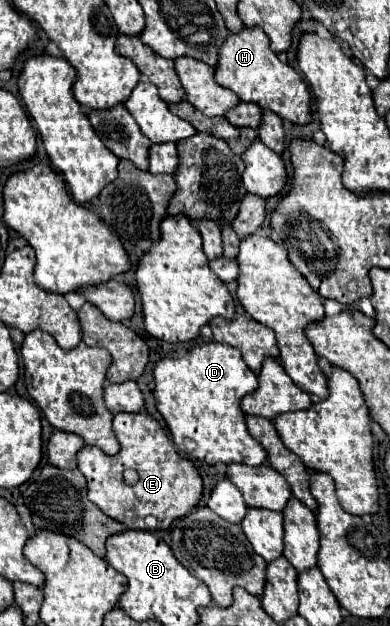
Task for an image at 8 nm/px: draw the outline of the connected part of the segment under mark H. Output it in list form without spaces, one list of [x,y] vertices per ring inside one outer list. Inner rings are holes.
[[[244,27],[240,33],[232,33],[226,39],[218,57],[216,83],[234,91],[242,101],[256,103],[290,123],[306,125],[312,121],[312,95],[308,85],[290,65],[278,59],[278,55],[270,49],[268,35],[260,27]]]

